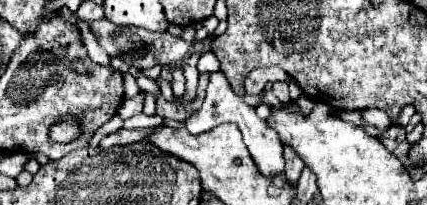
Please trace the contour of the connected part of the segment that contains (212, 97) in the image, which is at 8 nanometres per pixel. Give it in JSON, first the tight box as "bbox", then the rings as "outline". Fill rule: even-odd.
{"bbox":[186,72,284,178],"outline":[[[212,72],[210,74],[210,82],[208,82],[208,88],[206,88],[206,98],[204,98],[204,104],[198,112],[194,112],[186,122],[186,130],[190,134],[200,134],[200,132],[206,132],[206,130],[212,130],[221,123],[233,122],[238,124],[238,128],[242,130],[242,136],[244,136],[244,144],[252,156],[252,160],[256,162],[258,166],[258,172],[264,176],[264,178],[272,178],[272,176],[278,176],[284,172],[284,146],[278,138],[278,134],[268,128],[264,124],[264,120],[260,120],[254,112],[252,106],[248,106],[238,94],[232,92],[226,76],[222,72]]]}

